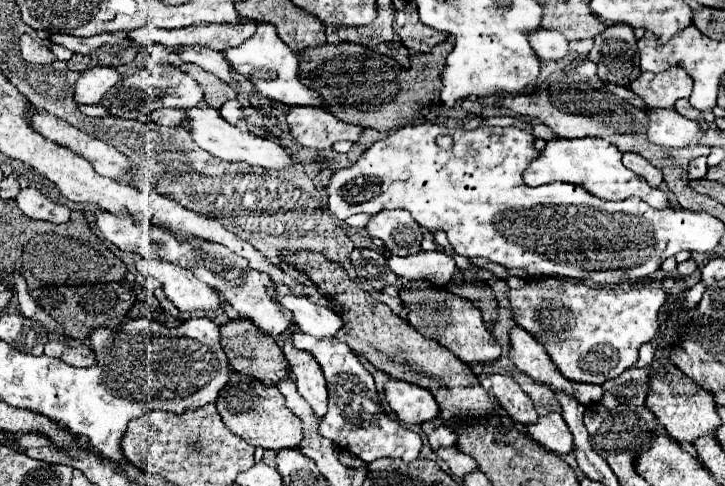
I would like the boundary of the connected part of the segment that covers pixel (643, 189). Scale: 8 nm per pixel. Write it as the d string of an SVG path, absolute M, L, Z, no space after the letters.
M555 138L555 140L549 140L545 144L545 148L541 150L539 158L535 158L523 172L523 182L527 186L541 186L541 184L549 184L555 180L579 184L579 186L587 188L593 196L605 198L605 200L625 200L629 196L637 196L653 208L663 208L669 204L665 192L651 188L645 182L645 178L641 178L635 172L631 172L629 168L625 168L621 162L621 152L613 144L609 144L601 138L575 138L575 140Z

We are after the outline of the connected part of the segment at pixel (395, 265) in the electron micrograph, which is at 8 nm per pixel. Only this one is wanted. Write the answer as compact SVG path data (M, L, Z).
M443 250L435 252L419 252L411 256L395 256L386 251L387 266L399 278L407 280L429 280L437 286L445 286L453 276L459 276L459 268L455 266L453 258L447 256Z

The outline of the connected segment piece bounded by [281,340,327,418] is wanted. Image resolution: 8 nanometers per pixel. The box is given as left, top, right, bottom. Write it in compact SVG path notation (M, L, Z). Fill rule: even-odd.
M283 342L283 354L289 360L293 380L297 384L297 392L309 402L313 408L313 414L321 418L327 412L327 388L325 378L321 372L321 366L315 362L315 358L309 352L291 348L291 342Z

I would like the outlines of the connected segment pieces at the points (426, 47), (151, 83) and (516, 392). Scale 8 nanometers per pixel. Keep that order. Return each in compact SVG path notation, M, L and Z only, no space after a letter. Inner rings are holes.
M403 8L403 10L397 10L395 14L397 14L397 18L393 22L393 30L401 38L401 44L405 48L409 48L411 52L429 52L435 44L439 44L447 38L447 32L439 32L439 30L433 30L433 28L421 24L415 8L411 8L411 10Z
M157 64L151 70L139 68L135 74L119 80L109 92L101 98L101 106L117 118L137 118L143 120L149 112L159 108L189 108L203 102L201 86L171 64Z
M491 374L491 390L501 408L507 410L507 414L521 424L531 424L537 420L537 412L529 396L519 388L517 382L513 382L509 376L503 374Z

